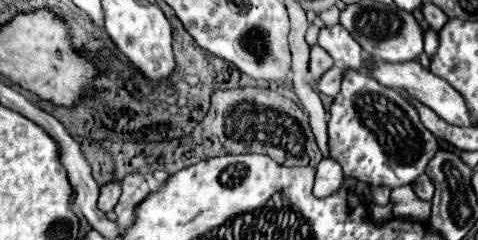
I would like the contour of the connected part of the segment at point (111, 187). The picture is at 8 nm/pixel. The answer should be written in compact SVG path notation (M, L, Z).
M114 181L114 183L106 183L106 185L100 187L98 207L100 207L104 213L114 211L118 199L120 199L120 183L118 183L118 181Z

